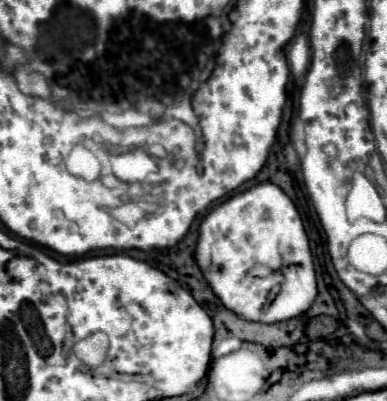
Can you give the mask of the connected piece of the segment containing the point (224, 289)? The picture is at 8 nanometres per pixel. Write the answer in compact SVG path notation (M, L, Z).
M271 182L257 184L247 192L231 196L231 200L215 206L201 222L195 258L219 300L231 312L251 322L273 324L295 318L309 310L317 296L317 280L301 216L291 198Z

